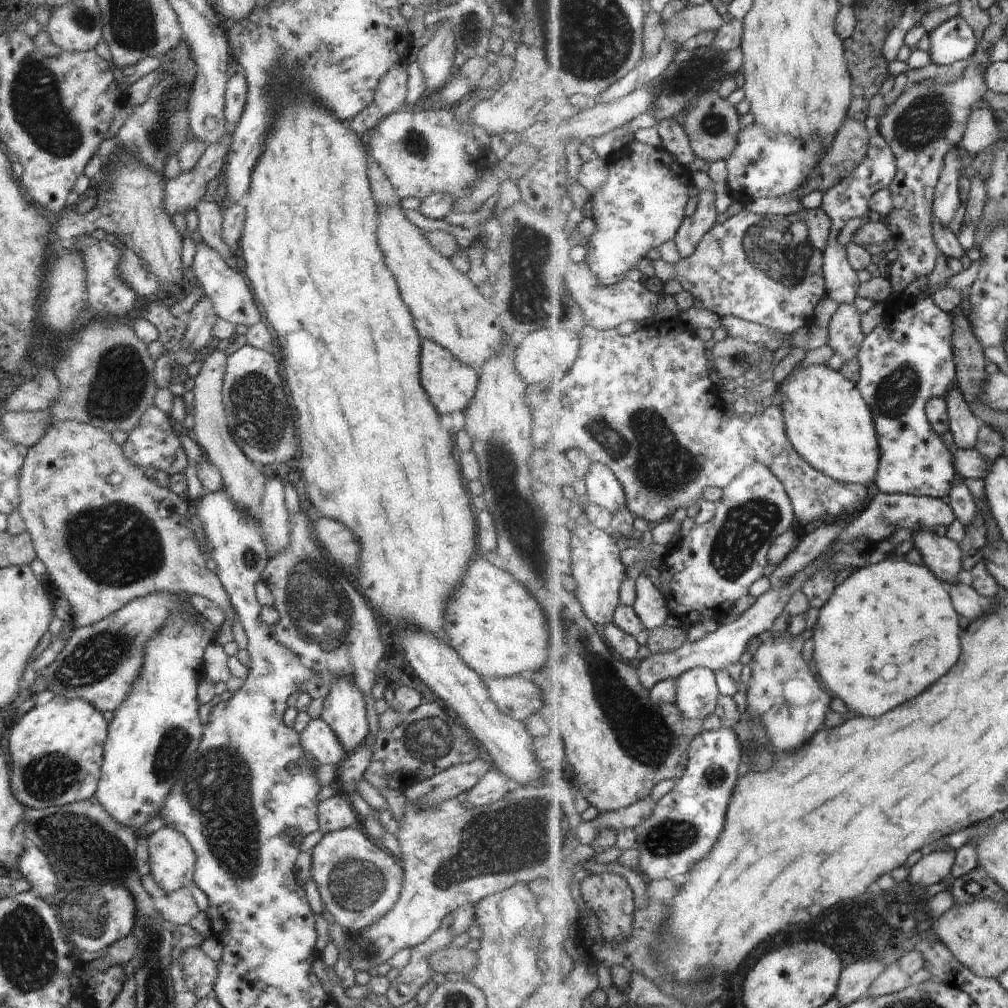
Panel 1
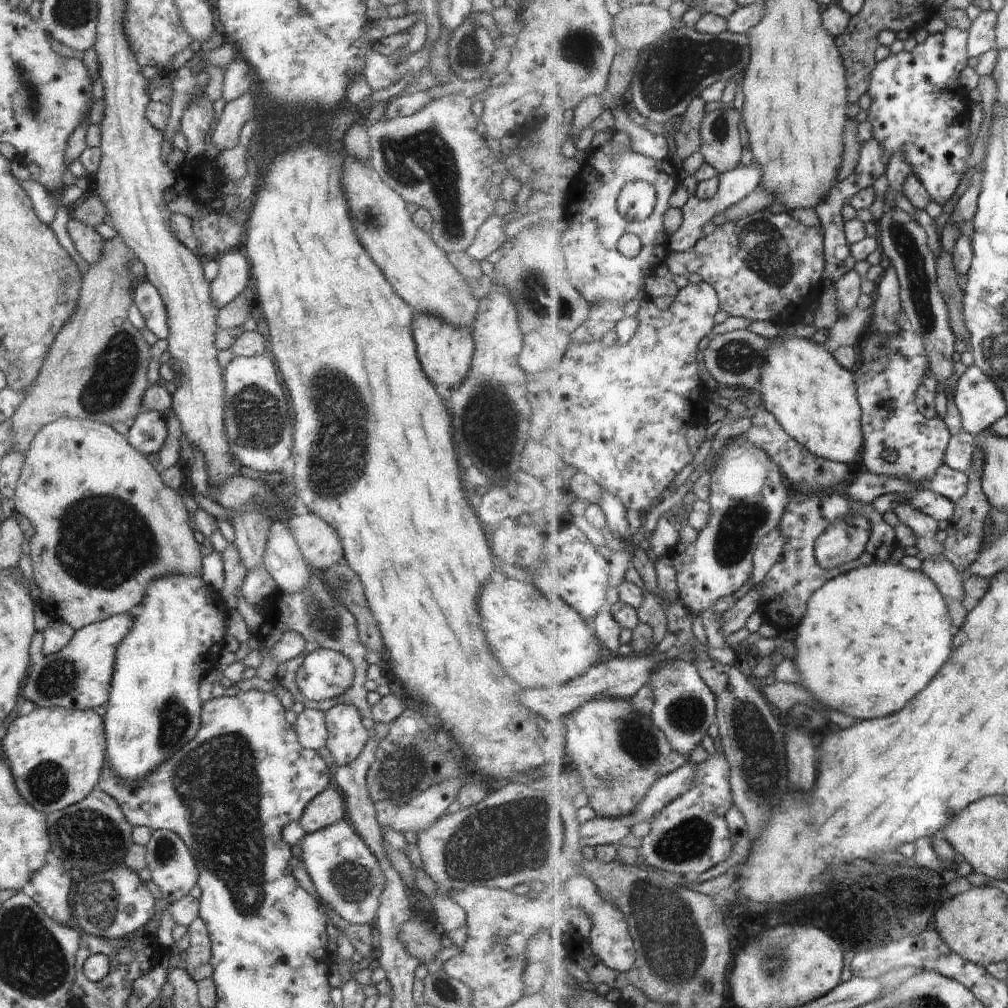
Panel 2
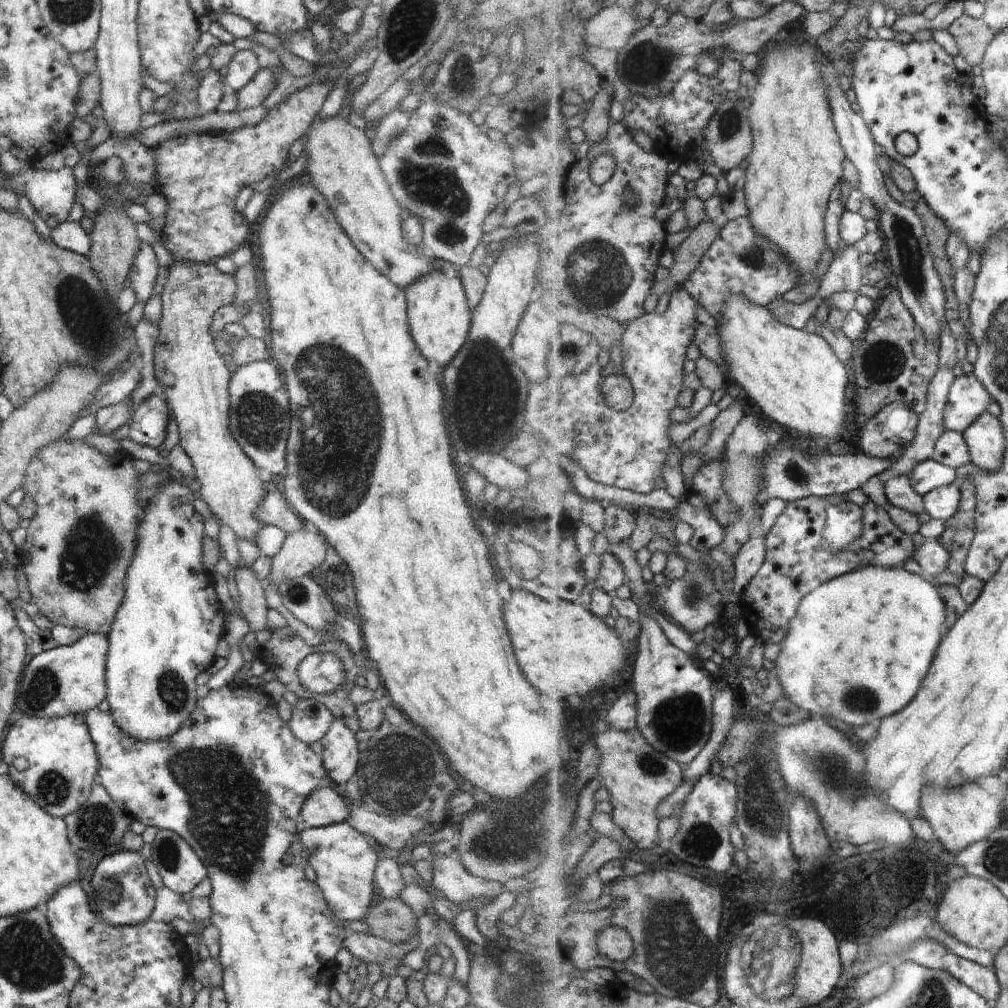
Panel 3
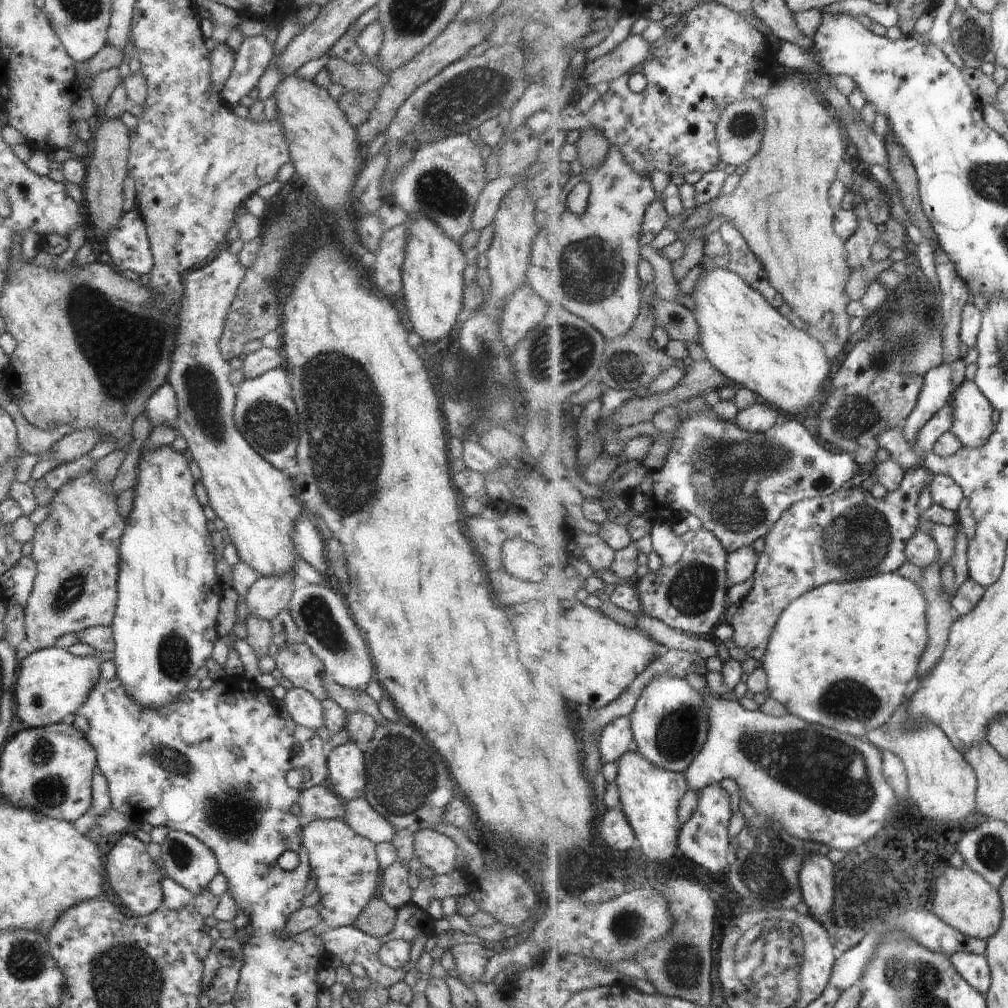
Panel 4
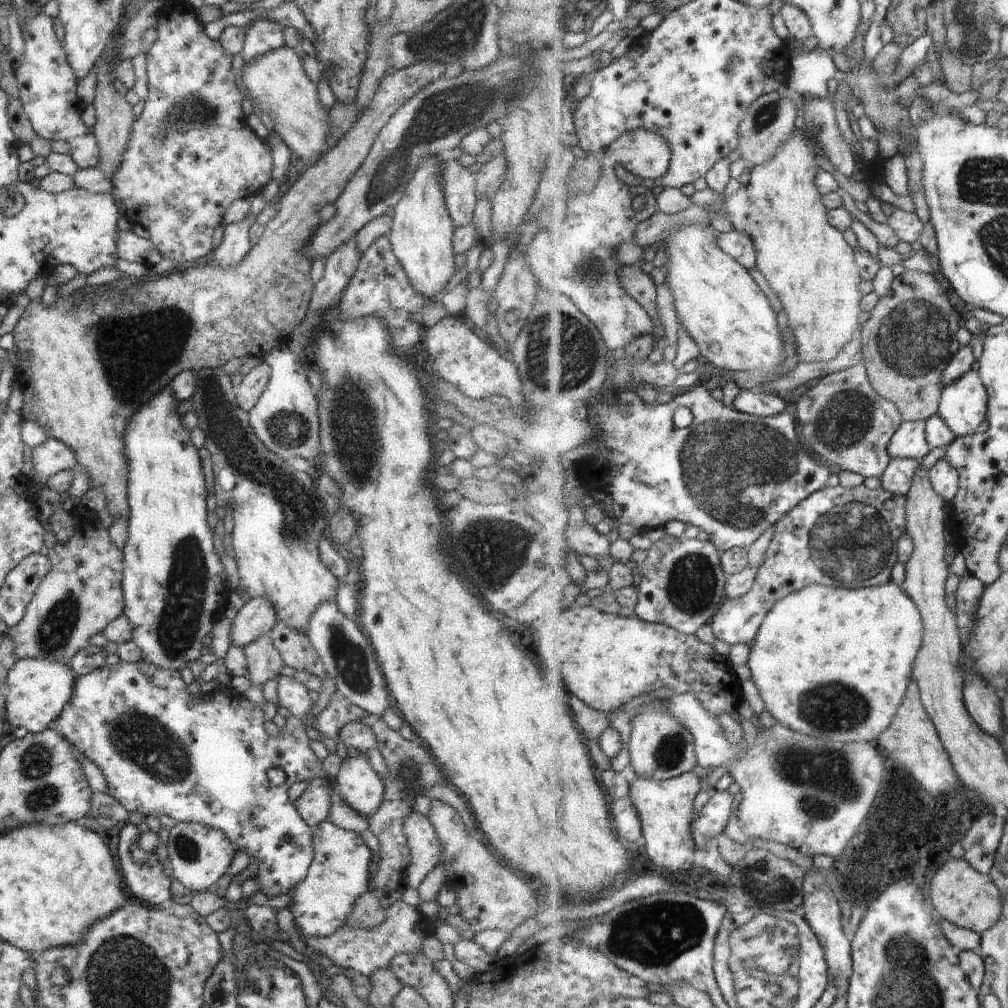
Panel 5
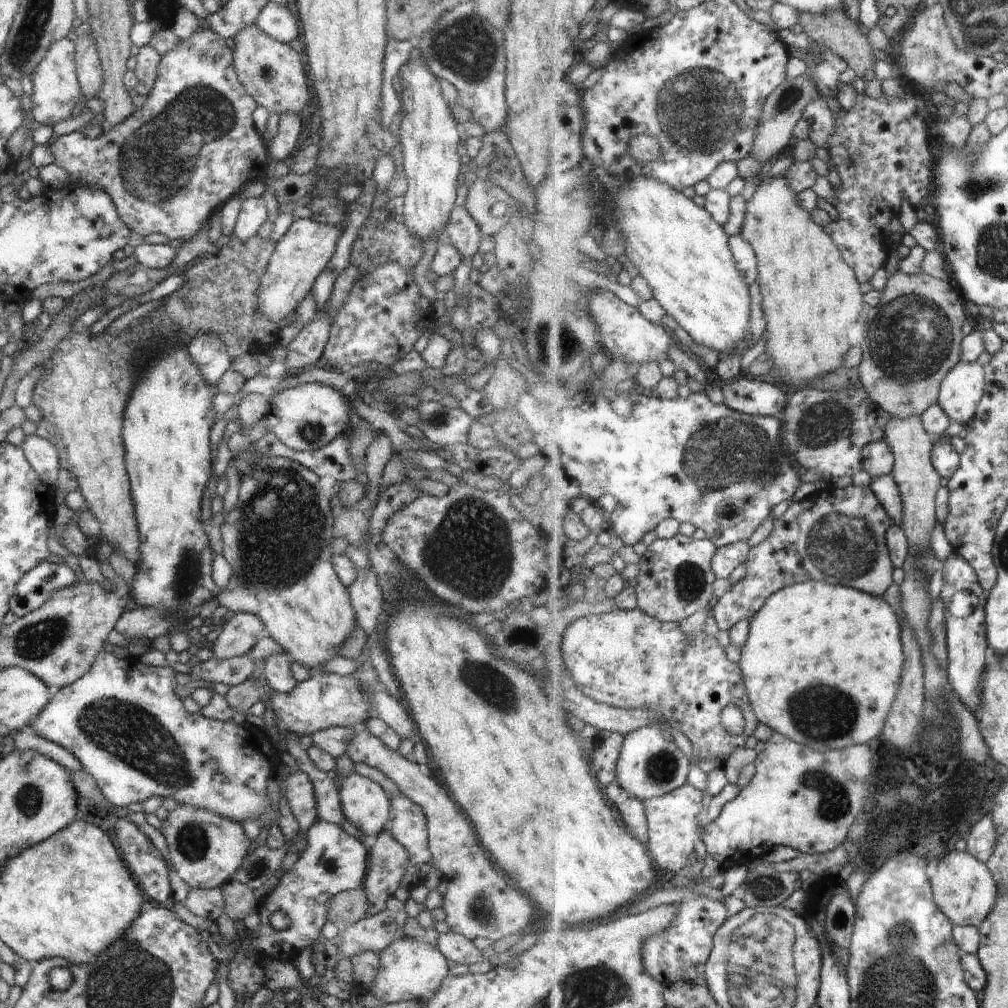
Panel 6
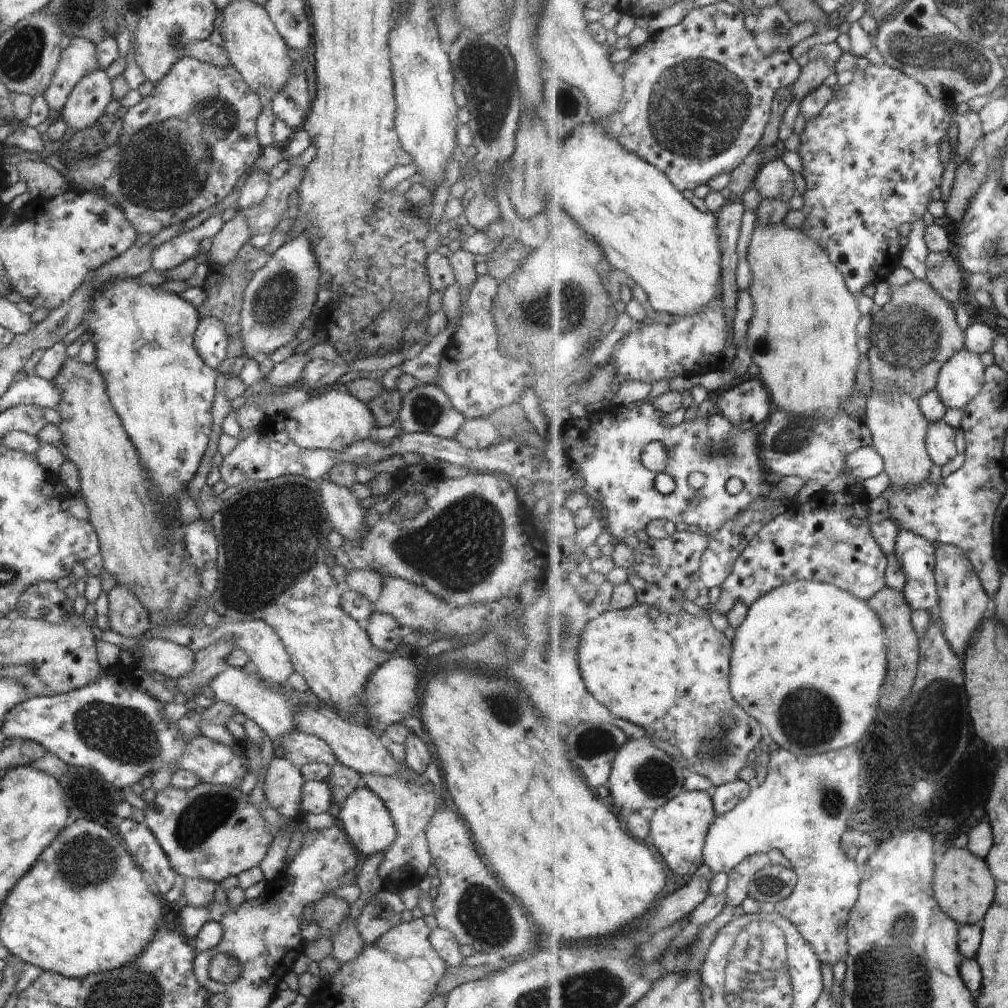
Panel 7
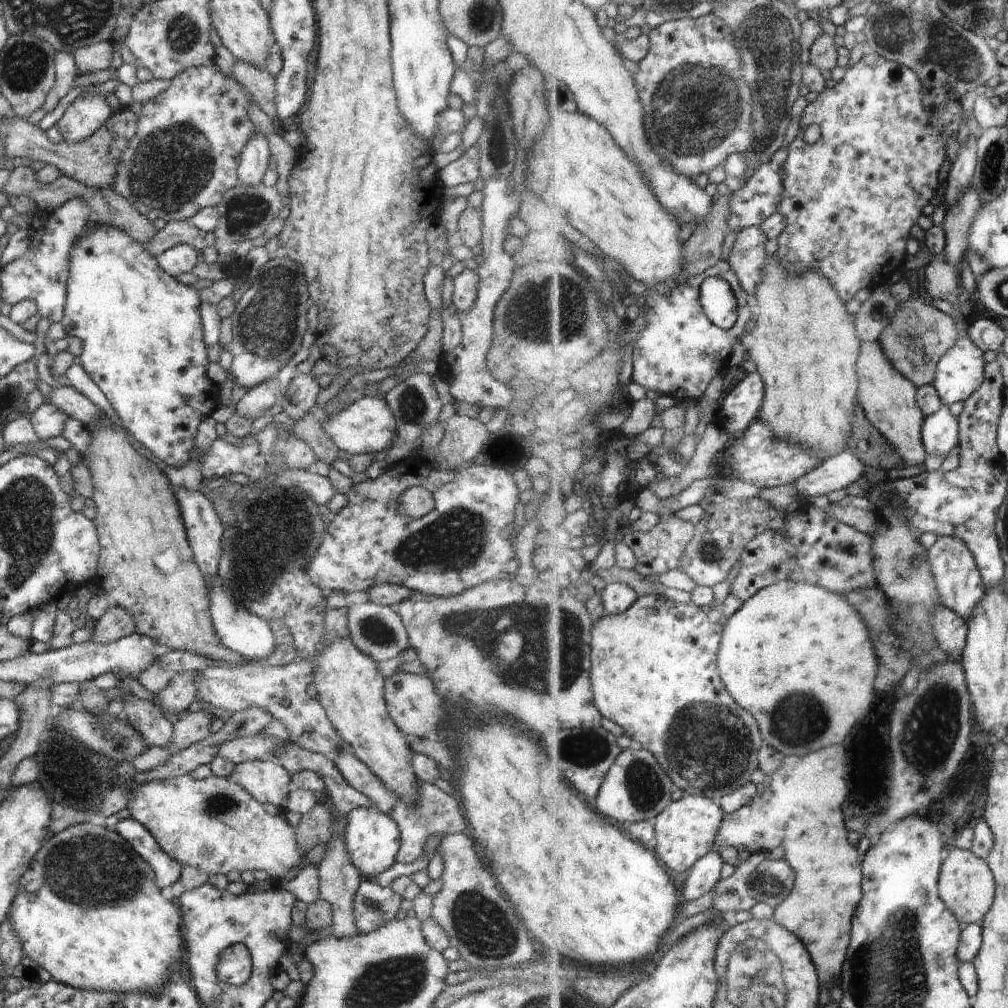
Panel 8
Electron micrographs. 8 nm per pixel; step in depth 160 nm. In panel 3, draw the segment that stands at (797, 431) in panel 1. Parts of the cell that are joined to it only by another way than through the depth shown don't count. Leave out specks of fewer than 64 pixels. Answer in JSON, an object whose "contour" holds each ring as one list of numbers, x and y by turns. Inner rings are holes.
{"contour":[[742,297,732,298,722,322,724,324,718,326,724,340,729,383,741,385,754,403,762,408,764,414,767,414,775,424,796,430,794,434,802,432,802,434,828,436,834,440,842,438,848,420,846,390,850,384,850,372,848,368,844,368,843,360,826,338,819,332,810,334,806,330,787,326,768,308]]}

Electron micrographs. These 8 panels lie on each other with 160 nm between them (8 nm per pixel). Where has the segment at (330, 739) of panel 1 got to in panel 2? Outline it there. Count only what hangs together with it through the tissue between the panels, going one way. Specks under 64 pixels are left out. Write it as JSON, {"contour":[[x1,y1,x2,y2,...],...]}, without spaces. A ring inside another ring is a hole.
{"contour":[[305,708,298,714,295,723,298,741,303,748,319,752,326,747,328,742,328,730,325,726,325,712,316,709]]}

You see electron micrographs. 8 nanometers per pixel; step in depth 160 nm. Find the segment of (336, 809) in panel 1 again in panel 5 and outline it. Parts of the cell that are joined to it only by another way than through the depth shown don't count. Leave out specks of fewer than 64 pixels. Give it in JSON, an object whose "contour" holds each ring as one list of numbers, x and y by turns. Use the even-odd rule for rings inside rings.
{"contour":[[310,783,304,793,294,804,303,822,310,828,315,828,320,822,325,822,330,816,332,798,328,787,319,783]]}

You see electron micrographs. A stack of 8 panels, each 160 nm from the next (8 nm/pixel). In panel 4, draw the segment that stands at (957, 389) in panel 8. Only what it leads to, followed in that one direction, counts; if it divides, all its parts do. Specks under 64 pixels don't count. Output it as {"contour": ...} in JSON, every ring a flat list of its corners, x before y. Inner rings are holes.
{"contour":[[967,381,956,392,954,426,952,431,962,440,965,448,982,448,991,441,998,426,994,426,994,410,990,399,975,381]]}

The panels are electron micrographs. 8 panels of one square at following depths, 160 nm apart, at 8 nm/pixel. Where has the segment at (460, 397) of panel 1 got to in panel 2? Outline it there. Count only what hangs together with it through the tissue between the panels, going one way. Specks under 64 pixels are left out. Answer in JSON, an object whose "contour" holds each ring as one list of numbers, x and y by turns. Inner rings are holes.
{"contour":[[414,313,412,322,412,334,416,338,416,350,418,350,418,360,430,378,432,384,442,384,448,386,450,390,460,386,464,380,468,380,468,372,473,367,472,358,474,356,474,342,468,328,452,328,446,322,440,322,438,318,432,318,430,314]]}

